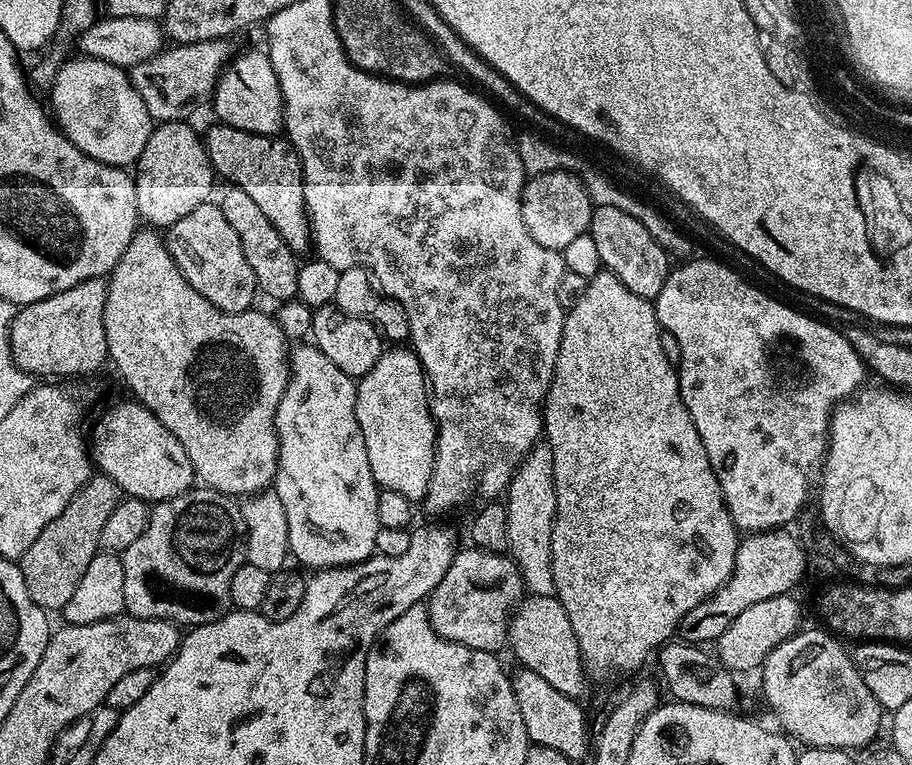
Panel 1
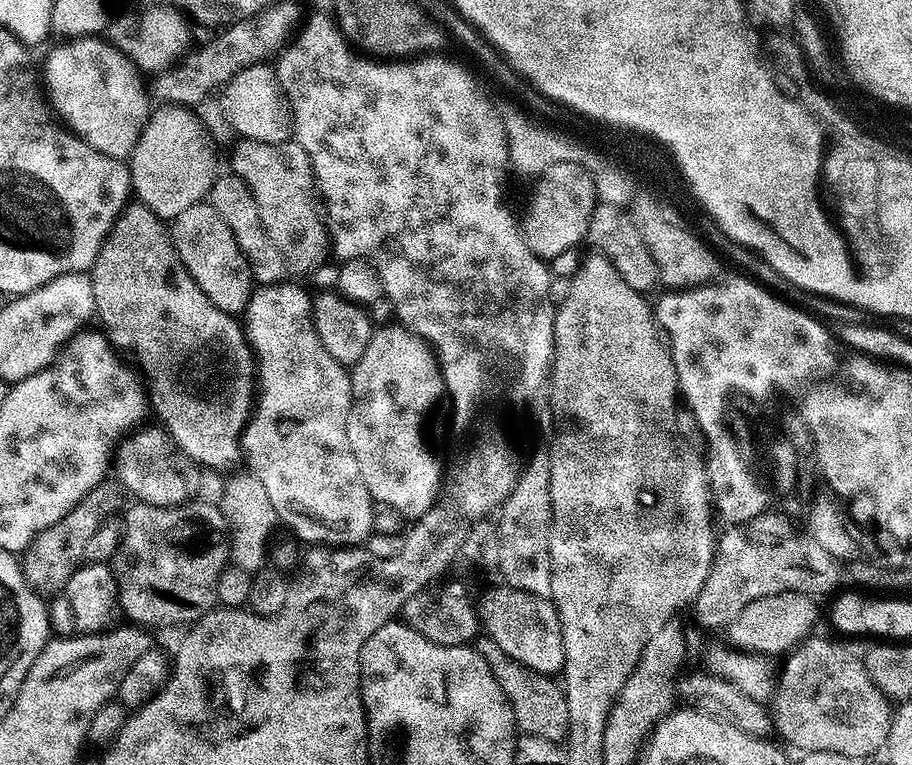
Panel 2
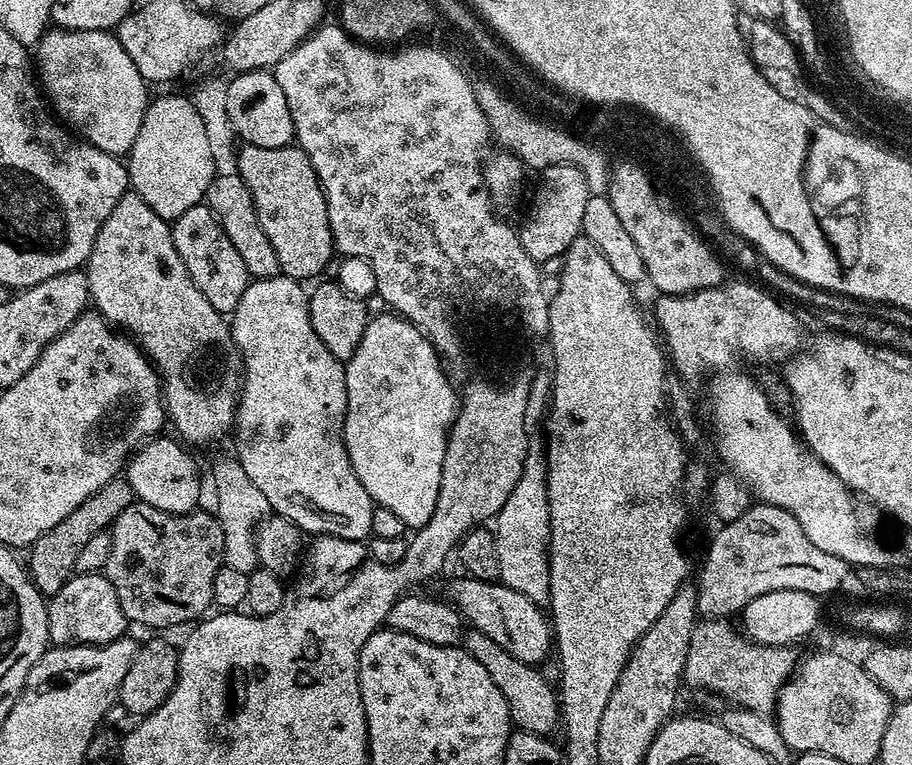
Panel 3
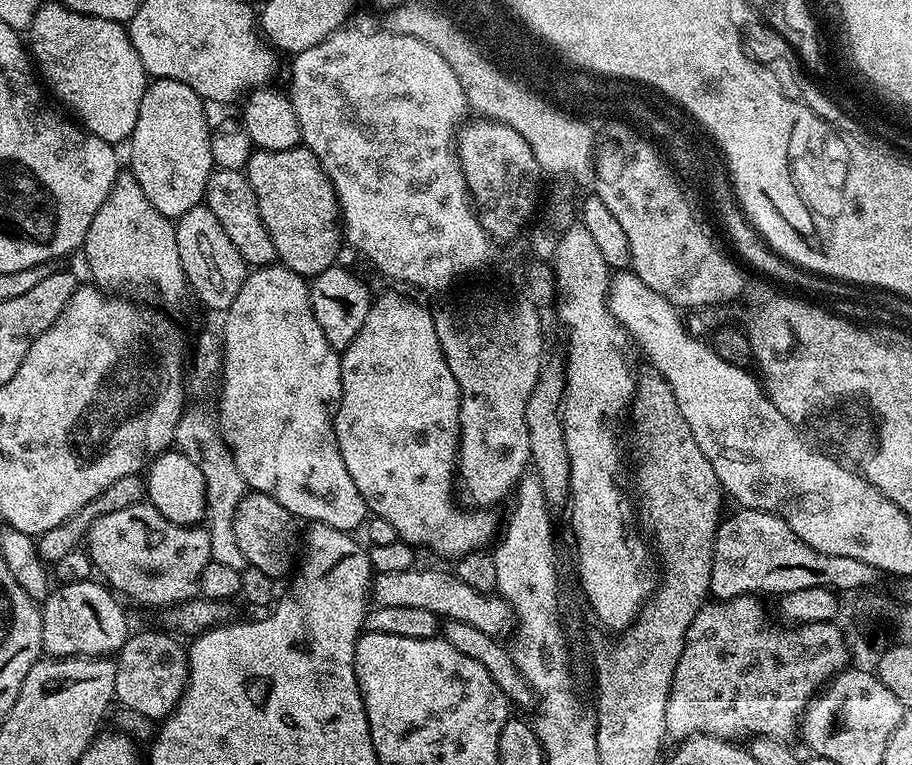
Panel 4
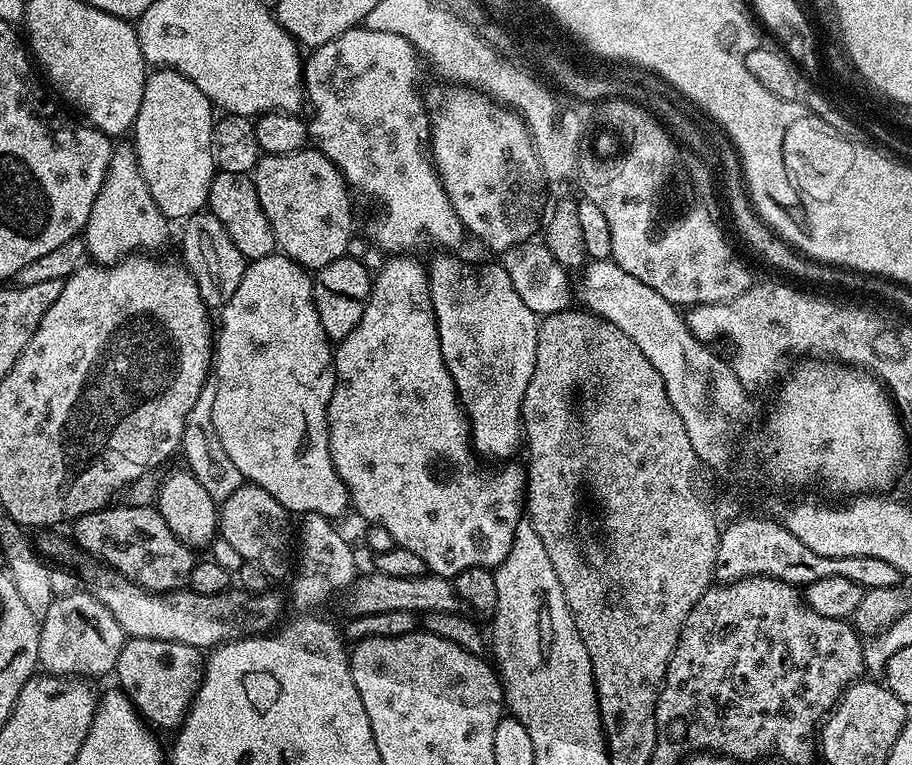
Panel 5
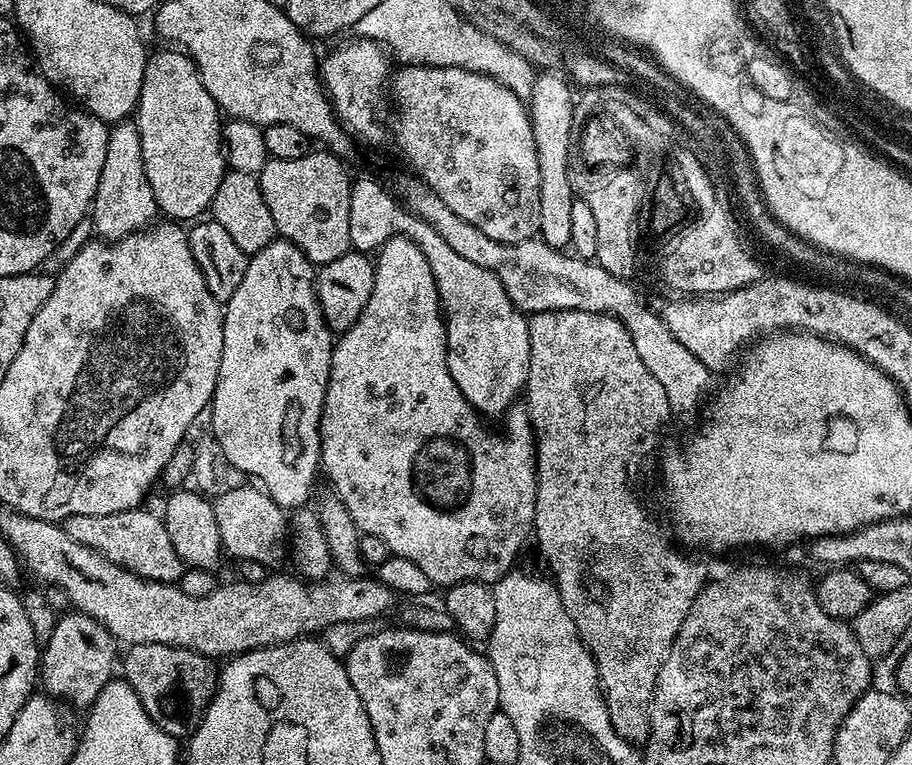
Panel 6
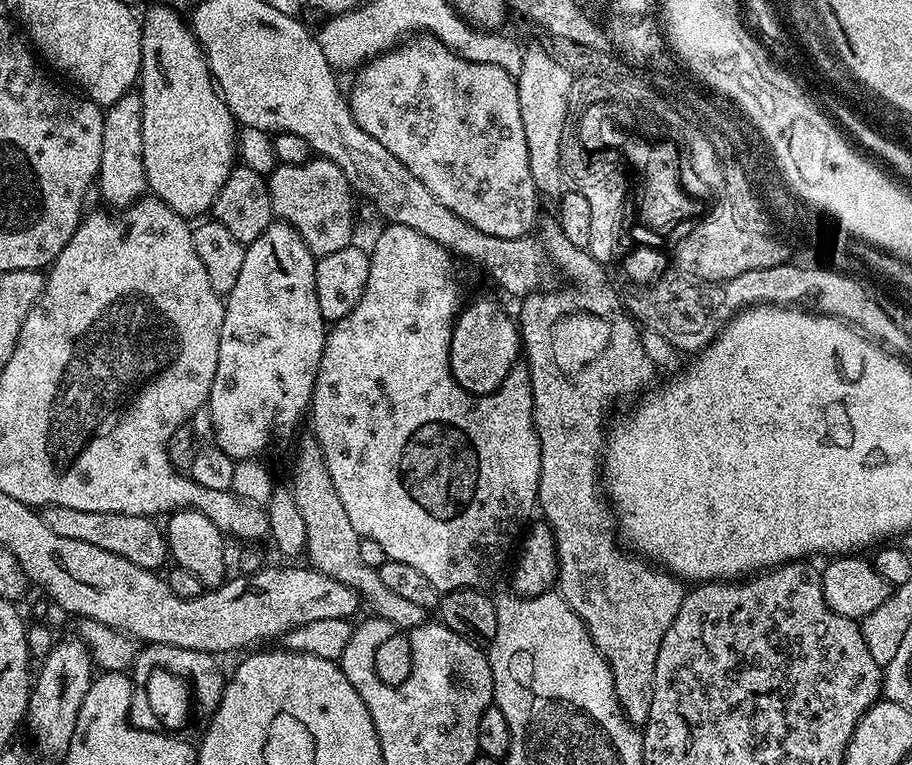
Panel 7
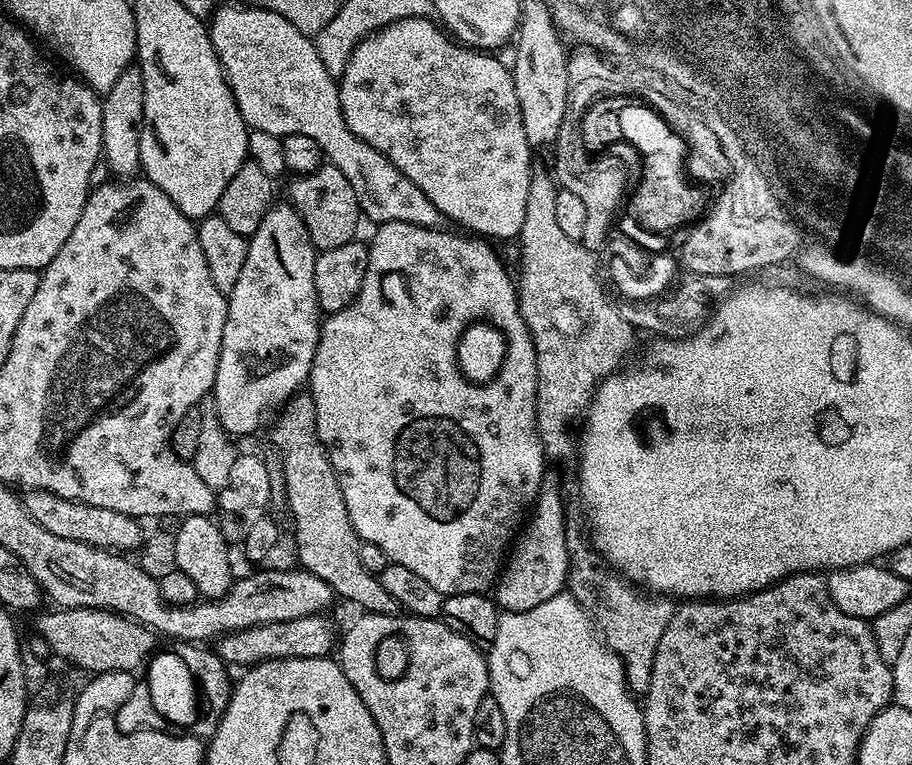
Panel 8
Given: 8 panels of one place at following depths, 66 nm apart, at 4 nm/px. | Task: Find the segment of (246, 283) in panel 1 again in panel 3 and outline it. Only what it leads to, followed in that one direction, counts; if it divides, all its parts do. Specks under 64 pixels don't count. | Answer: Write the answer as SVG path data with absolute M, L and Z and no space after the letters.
M201 202L190 206L186 214L171 221L170 227L174 238L174 250L178 250L178 258L186 262L186 270L194 286L202 290L206 302L210 302L214 310L222 314L231 314L250 283L250 277L242 257L238 255L238 250L234 250L230 238L226 238L226 230L222 230L216 215L208 209L207 203Z

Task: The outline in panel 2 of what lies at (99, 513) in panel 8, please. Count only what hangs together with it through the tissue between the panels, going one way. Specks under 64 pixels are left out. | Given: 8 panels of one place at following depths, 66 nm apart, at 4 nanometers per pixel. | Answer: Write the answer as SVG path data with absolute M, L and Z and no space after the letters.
M200 498L193 499L187 506L177 506L175 508L159 508L153 504L133 503L133 508L129 507L123 513L122 525L123 532L120 538L120 545L115 556L110 561L110 567L116 578L116 590L118 593L118 608L121 613L129 616L131 623L136 626L147 626L152 628L168 628L171 624L184 624L191 626L197 620L201 620L213 611L218 604L218 578L222 570L230 564L230 529L228 527L228 517L224 515L223 507L212 504L203 504Z

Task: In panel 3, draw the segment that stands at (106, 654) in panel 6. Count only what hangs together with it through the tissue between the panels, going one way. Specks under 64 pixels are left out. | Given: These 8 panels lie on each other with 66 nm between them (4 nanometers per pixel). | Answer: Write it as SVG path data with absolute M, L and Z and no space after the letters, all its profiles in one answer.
M82 572L73 575L65 581L60 590L50 596L46 607L48 610L48 638L53 645L109 644L125 635L126 621L122 614L120 599L107 576L100 572Z

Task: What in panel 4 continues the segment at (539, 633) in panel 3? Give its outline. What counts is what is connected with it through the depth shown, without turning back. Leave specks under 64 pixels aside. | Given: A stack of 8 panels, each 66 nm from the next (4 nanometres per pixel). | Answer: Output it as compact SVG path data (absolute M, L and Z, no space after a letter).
M417 566L410 570L402 570L398 574L375 573L372 577L370 600L376 606L422 606L422 610L430 610L435 616L444 620L457 620L482 630L482 634L503 637L503 632L511 633L514 628L512 607L499 594L489 594L474 590L474 586L466 586L455 571L443 572L440 568L424 568Z

